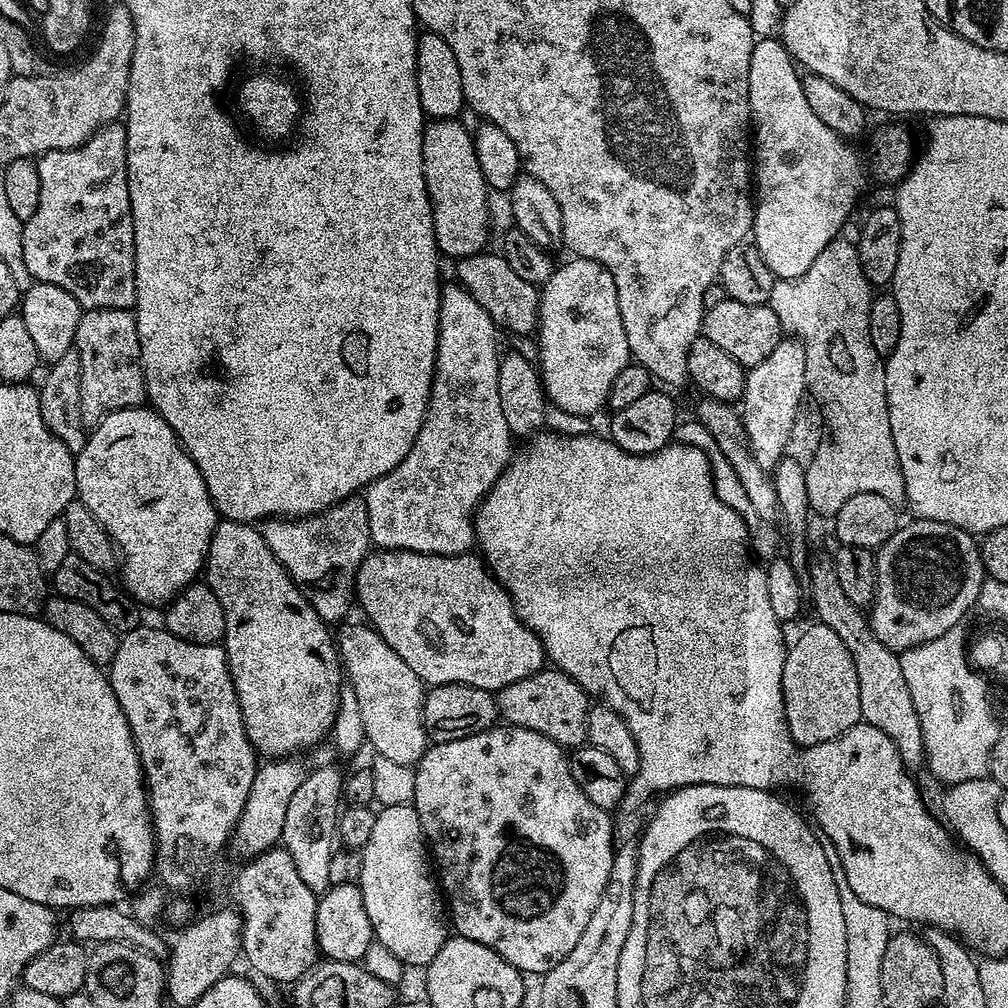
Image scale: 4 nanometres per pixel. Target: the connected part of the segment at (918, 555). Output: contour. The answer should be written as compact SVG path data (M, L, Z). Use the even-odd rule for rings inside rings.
M909 519L909 524L897 527L896 533L882 547L875 549L876 589L872 595L870 611L867 613L878 642L882 642L899 654L907 648L922 646L934 638L942 638L946 630L957 627L960 619L976 608L976 599L982 590L986 573L980 557L980 545L971 532L950 526L946 522Z

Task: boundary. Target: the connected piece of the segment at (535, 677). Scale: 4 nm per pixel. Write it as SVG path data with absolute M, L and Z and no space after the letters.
M545 666L539 672L530 674L526 678L518 678L518 682L510 682L510 686L495 693L495 698L496 711L499 719L505 725L534 730L534 734L542 734L546 738L550 738L565 750L581 747L588 739L590 697L582 690L582 686L578 686L578 682L574 682L574 678L560 672L555 666Z

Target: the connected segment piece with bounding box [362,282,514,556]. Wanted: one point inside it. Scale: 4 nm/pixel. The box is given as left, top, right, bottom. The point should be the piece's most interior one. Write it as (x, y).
(427, 504)

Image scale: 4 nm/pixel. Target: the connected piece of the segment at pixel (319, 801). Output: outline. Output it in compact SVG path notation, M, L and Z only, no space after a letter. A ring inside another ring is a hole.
M324 764L313 772L311 769L305 775L302 786L294 790L290 798L290 807L286 809L286 822L280 835L282 846L294 861L294 870L298 870L298 878L302 878L302 882L317 894L322 894L330 887L329 865L334 845L338 840L336 807L341 807L343 791L342 772Z

